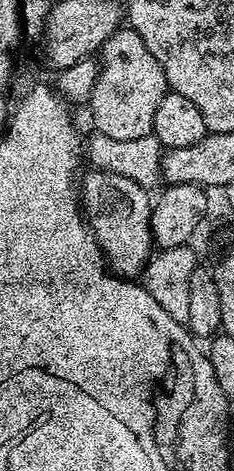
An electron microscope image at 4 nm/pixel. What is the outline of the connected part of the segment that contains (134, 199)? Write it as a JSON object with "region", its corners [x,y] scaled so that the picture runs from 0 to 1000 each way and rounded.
{"region":[[[376,361],[376,372],[346,380],[346,446],[372,467],[389,493],[406,497],[410,512],[440,533],[470,573],[517,588],[577,588],[654,550],[654,510],[645,503],[645,448],[654,442],[654,414],[632,399],[585,393],[551,376],[517,376],[517,367],[462,363]]]}

